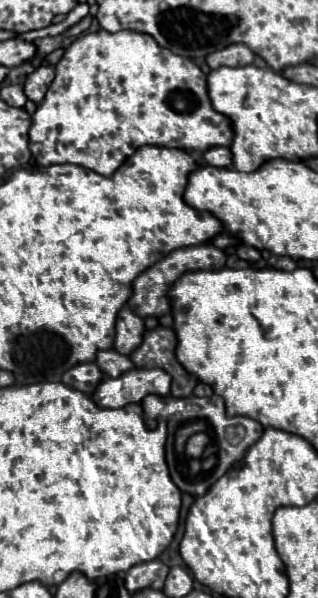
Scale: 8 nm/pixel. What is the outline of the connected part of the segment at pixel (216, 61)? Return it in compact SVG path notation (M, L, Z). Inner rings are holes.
M232 44L224 50L212 52L206 56L206 62L212 70L218 70L222 66L248 66L254 62L254 52L246 44Z

